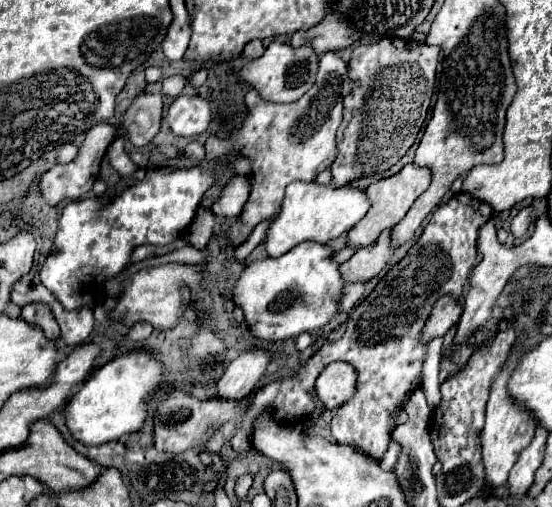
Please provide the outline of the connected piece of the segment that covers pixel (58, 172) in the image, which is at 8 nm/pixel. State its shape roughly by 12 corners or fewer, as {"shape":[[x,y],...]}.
{"shape":[[117,125],[87,131],[77,157],[43,173],[39,191],[51,205],[85,195]]}

